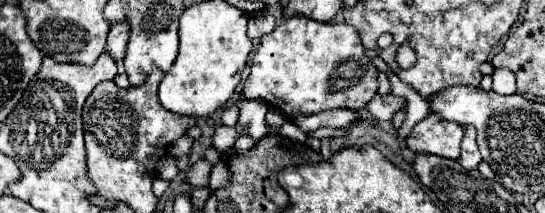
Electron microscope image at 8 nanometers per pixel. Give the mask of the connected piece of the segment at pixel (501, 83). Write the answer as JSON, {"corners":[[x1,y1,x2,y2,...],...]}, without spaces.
{"corners":[[507,68,493,72,493,90,497,94,515,94,515,74]]}

